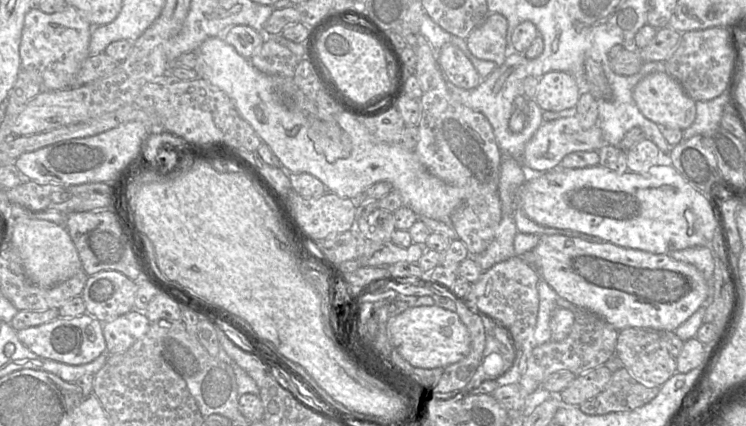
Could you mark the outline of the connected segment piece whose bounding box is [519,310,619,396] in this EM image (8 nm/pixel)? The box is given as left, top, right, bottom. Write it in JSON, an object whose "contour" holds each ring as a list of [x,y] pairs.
{"contour":[[[586,310],[573,312],[574,323],[567,335],[561,341],[549,341],[535,347],[527,360],[526,371],[522,374],[519,385],[528,396],[542,387],[547,376],[559,370],[569,370],[576,375],[592,368],[602,366],[616,353],[619,330],[602,317]]]}

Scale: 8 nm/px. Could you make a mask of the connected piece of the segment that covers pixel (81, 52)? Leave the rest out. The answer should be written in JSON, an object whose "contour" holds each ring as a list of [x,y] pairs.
{"contour":[[[69,4],[62,12],[46,14],[32,7],[24,19],[20,43],[21,68],[37,72],[45,90],[61,90],[72,87],[72,78],[89,56],[89,44],[93,27]]]}

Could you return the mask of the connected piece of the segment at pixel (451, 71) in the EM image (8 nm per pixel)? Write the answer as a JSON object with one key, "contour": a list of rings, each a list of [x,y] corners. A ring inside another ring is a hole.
{"contour":[[[447,43],[441,48],[438,65],[445,78],[459,88],[473,89],[482,80],[465,54],[451,43]]]}

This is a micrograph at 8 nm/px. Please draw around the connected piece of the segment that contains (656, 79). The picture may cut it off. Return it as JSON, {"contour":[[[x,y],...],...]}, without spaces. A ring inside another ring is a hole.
{"contour":[[[654,72],[633,89],[640,112],[660,128],[685,130],[696,118],[696,102],[667,72]]]}

